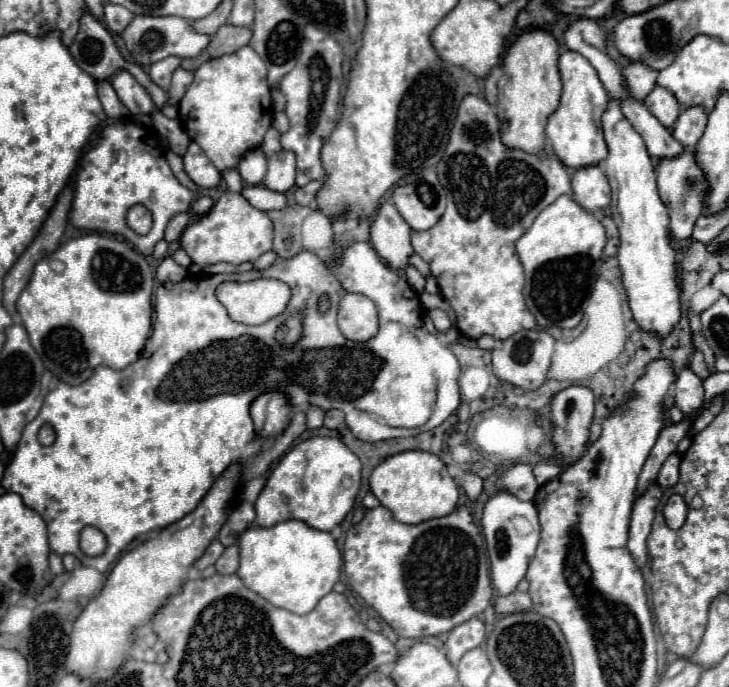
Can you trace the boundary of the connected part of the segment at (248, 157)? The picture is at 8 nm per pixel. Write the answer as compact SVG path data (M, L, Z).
M260 147L248 151L240 161L240 175L248 185L260 185L266 175L266 155Z

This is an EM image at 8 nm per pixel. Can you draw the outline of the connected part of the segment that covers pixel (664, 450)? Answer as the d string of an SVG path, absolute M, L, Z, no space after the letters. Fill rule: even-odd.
M690 417L690 419L682 419L678 425L668 425L668 427L664 427L664 429L660 431L658 441L656 441L656 445L652 447L652 451L650 451L646 463L644 463L644 469L642 469L642 473L640 473L636 495L642 495L642 493L646 491L646 487L656 481L656 475L658 475L662 463L666 461L668 455L676 453L678 441L680 441L682 437L686 437L690 425L692 425L692 417Z

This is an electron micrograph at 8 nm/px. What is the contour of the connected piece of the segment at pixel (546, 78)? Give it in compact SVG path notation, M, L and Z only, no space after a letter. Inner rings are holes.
M542 29L522 33L504 55L498 91L500 95L498 95L496 113L500 119L502 143L506 147L520 149L532 155L540 153L546 141L544 127L548 123L548 117L558 109L562 95L556 39Z

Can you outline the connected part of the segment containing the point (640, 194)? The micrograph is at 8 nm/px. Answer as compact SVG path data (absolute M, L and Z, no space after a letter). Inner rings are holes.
M610 99L602 113L608 157L600 163L612 187L612 219L620 231L618 263L636 323L646 331L668 335L680 321L676 257L668 235L668 211L656 189L656 173L640 133L630 125L618 99Z

